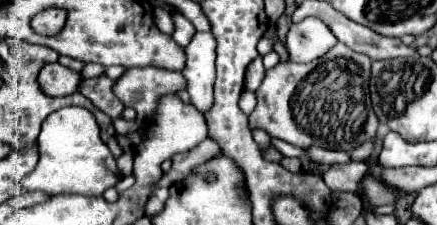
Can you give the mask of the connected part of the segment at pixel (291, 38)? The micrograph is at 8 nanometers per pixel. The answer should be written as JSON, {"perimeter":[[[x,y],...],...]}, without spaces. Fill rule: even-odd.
{"perimeter":[[[307,17],[301,23],[293,23],[289,27],[285,49],[289,53],[289,61],[309,63],[323,57],[335,43],[337,37],[331,33],[329,27],[325,27],[321,19]]]}

